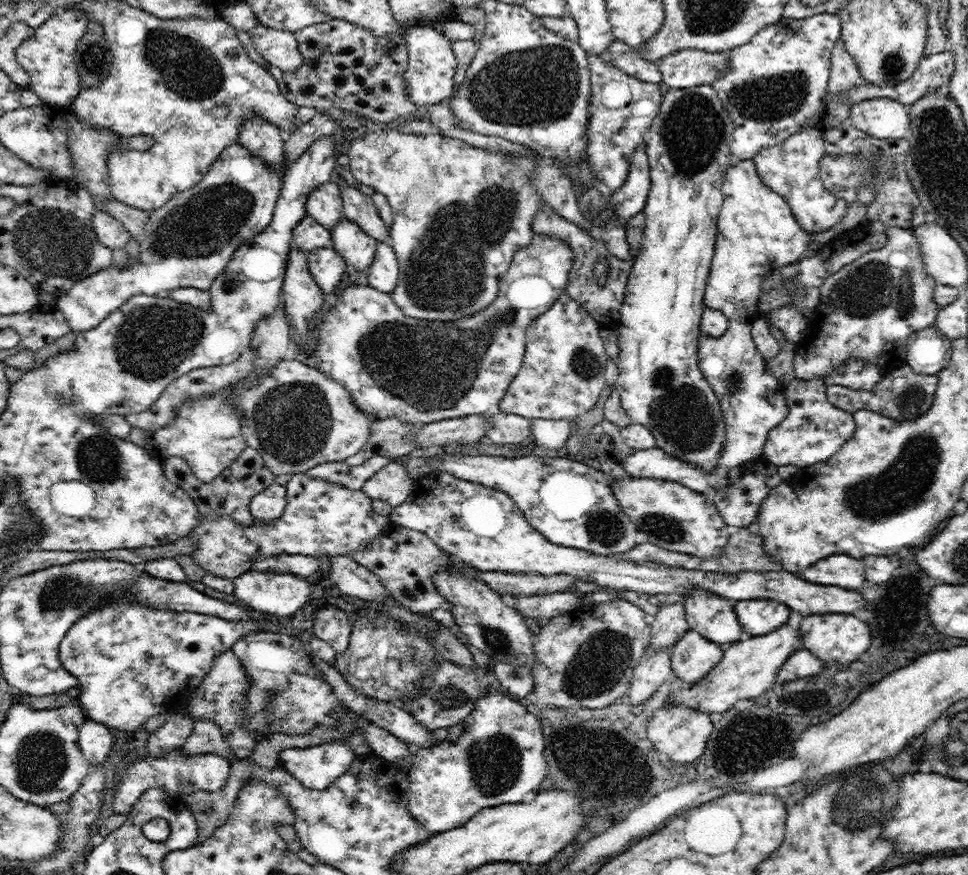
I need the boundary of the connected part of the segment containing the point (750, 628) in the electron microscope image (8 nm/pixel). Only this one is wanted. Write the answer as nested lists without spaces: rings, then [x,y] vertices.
[[[770,599],[738,601],[734,607],[742,630],[752,636],[771,633],[788,620],[790,607]]]

